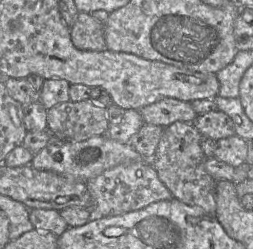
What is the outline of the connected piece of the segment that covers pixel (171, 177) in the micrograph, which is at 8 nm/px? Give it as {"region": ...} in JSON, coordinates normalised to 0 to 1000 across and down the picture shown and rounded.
{"region":[[[688,490],[652,510],[609,631],[593,643],[628,719],[684,791],[739,823],[794,831],[822,859],[854,855],[854,723],[818,691],[818,639],[791,582],[794,534],[759,494]]]}

